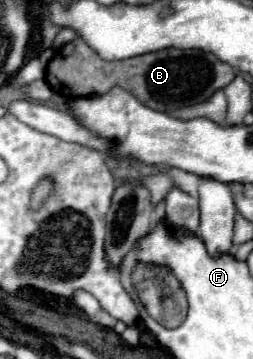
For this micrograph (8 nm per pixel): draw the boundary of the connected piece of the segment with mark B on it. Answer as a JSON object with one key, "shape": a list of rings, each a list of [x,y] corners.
{"shape":[[[74,39],[62,45],[56,51],[54,59],[48,63],[46,71],[46,81],[50,83],[50,87],[68,99],[104,95],[112,87],[124,87],[140,103],[144,93],[144,105],[162,113],[204,103],[216,91],[224,89],[234,77],[236,73],[228,63],[222,63],[220,59],[216,59],[216,55],[200,49],[162,49],[132,59],[104,61],[82,39]]]}

